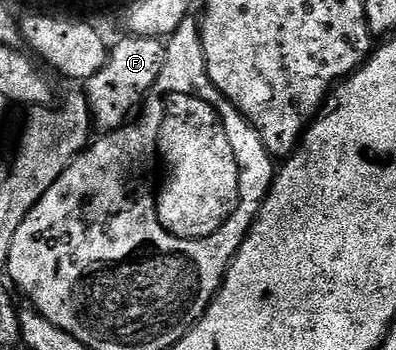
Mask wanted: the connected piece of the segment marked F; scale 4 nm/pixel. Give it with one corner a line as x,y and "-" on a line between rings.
132,35
125,37
110,48
105,66
83,85
83,93
91,106
92,128
99,135
115,131
128,122
131,111
144,102
144,96
154,88
164,67
165,45
162,40

